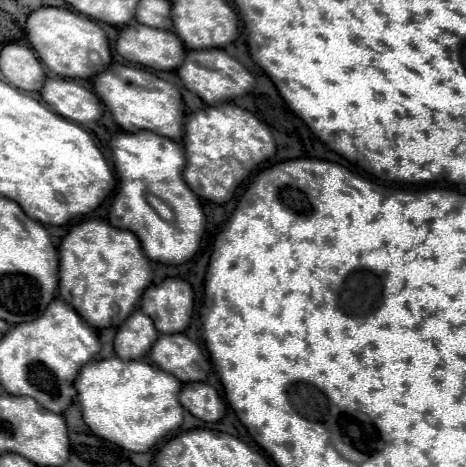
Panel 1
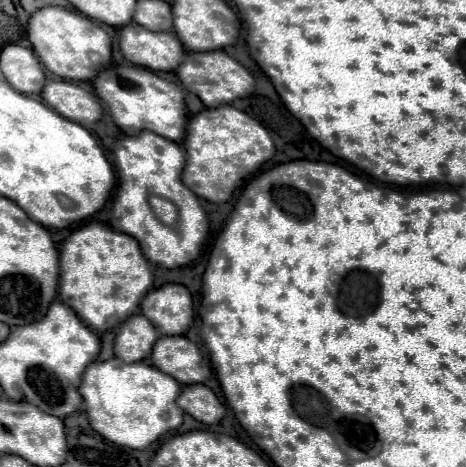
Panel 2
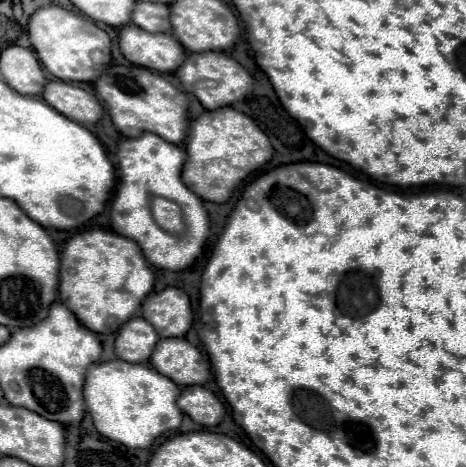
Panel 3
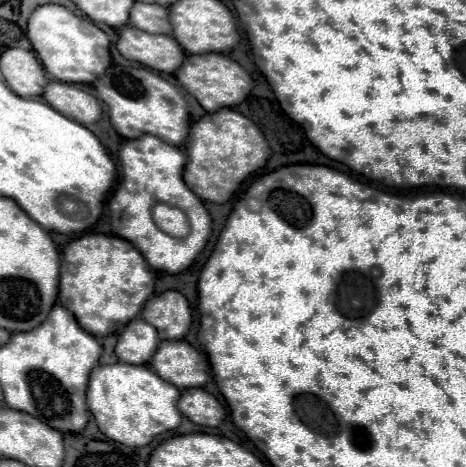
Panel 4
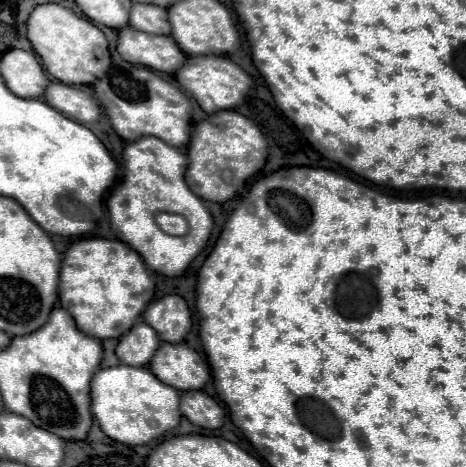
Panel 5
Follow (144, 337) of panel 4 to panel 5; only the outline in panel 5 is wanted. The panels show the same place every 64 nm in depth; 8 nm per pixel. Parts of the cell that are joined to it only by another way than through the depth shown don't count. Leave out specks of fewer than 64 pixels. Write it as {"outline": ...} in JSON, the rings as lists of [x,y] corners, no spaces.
{"outline":[[[138,322],[132,332],[124,334],[116,346],[116,356],[120,358],[122,364],[132,364],[132,366],[148,366],[152,360],[160,340],[148,324]]]}

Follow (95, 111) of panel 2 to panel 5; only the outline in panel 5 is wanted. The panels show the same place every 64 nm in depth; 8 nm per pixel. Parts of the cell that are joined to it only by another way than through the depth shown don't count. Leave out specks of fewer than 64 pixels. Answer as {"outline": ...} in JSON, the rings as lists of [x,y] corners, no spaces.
{"outline":[[[50,82],[50,86],[46,88],[46,94],[44,94],[44,100],[58,112],[62,112],[66,116],[74,116],[72,120],[76,120],[80,124],[94,122],[100,116],[100,106],[98,106],[96,98],[78,90],[76,86],[68,86],[62,82]]]}

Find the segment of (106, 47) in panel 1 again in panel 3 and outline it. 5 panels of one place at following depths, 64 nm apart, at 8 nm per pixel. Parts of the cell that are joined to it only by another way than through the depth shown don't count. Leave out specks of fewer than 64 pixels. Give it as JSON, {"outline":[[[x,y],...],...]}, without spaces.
{"outline":[[[42,6],[28,22],[28,38],[44,68],[64,82],[94,82],[110,64],[110,36],[90,18],[64,10],[62,6]]]}

